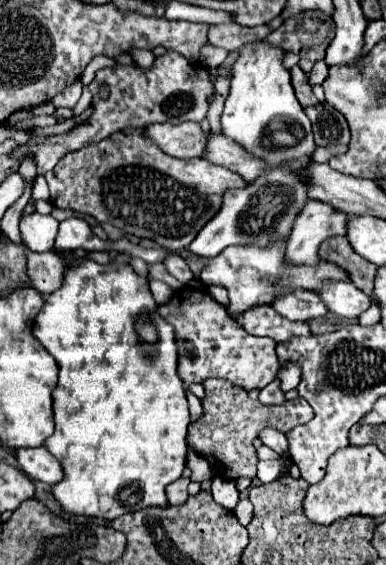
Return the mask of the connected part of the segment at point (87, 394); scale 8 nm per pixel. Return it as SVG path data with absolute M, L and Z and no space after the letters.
M87 260L87 262L79 264L77 268L65 270L63 286L47 298L43 310L39 312L39 316L35 320L35 328L33 328L33 334L37 336L37 340L51 352L51 356L57 360L57 366L59 366L59 382L57 382L57 388L53 390L55 432L49 436L49 440L45 440L45 448L59 460L59 464L63 468L63 480L51 486L51 494L61 504L61 508L69 514L103 518L109 522L119 516L125 516L129 512L143 510L143 508L153 508L153 506L169 508L165 488L171 482L179 480L183 474L183 468L187 462L185 434L187 434L187 426L191 422L187 398L185 398L185 384L177 376L177 346L175 346L173 328L157 314L157 302L153 300L153 296L149 292L149 284L145 284L145 280L141 280L133 272L133 268L129 268L129 264L121 266L121 268L117 268L117 266L119 264L115 264L115 262L101 266L101 264Z

